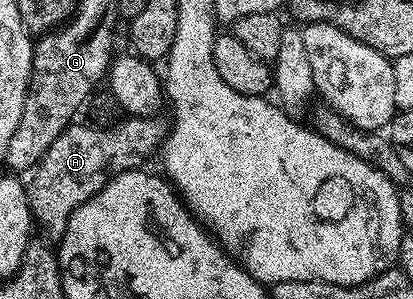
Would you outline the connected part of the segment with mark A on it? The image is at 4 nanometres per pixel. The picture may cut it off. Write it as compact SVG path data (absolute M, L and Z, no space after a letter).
M126 116L109 128L102 128L106 130L97 130L98 126L94 124L78 125L67 126L56 140L52 140L52 148L44 152L32 171L35 178L28 182L30 212L35 223L46 229L47 239L61 239L72 212L89 198L96 197L111 175L122 176L137 171L134 169L141 162L148 161L153 154L155 157L168 133L167 123L162 123L158 116Z

